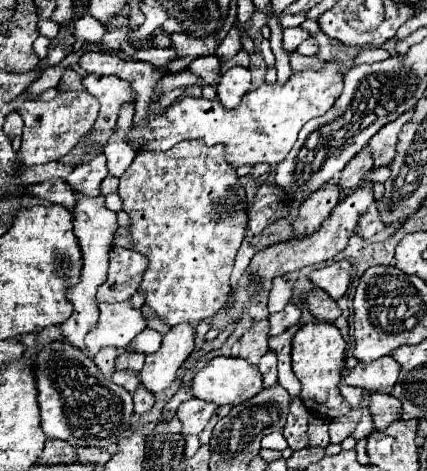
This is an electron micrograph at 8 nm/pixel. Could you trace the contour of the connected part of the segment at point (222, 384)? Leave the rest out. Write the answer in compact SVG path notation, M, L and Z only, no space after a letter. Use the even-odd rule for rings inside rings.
M214 357L192 379L192 395L216 405L240 403L260 389L260 371L238 357Z

